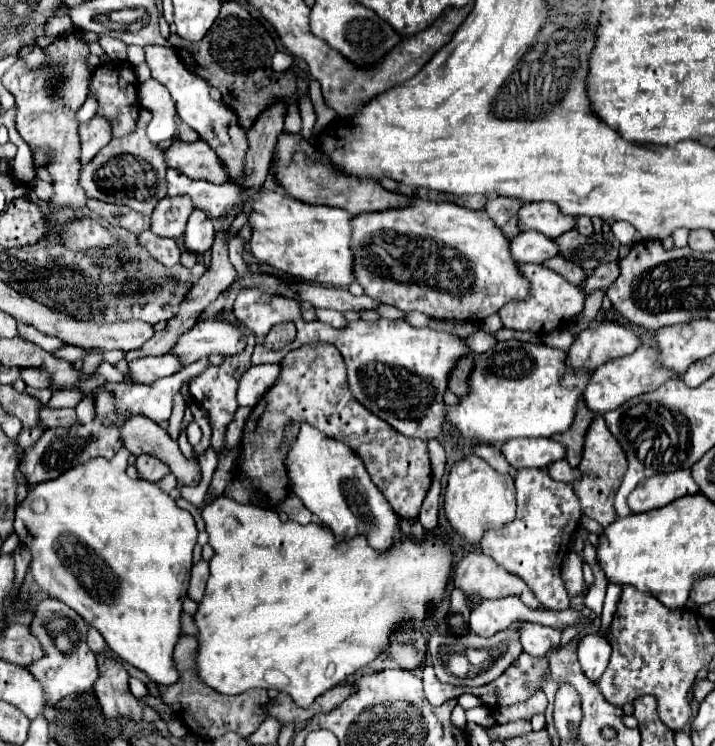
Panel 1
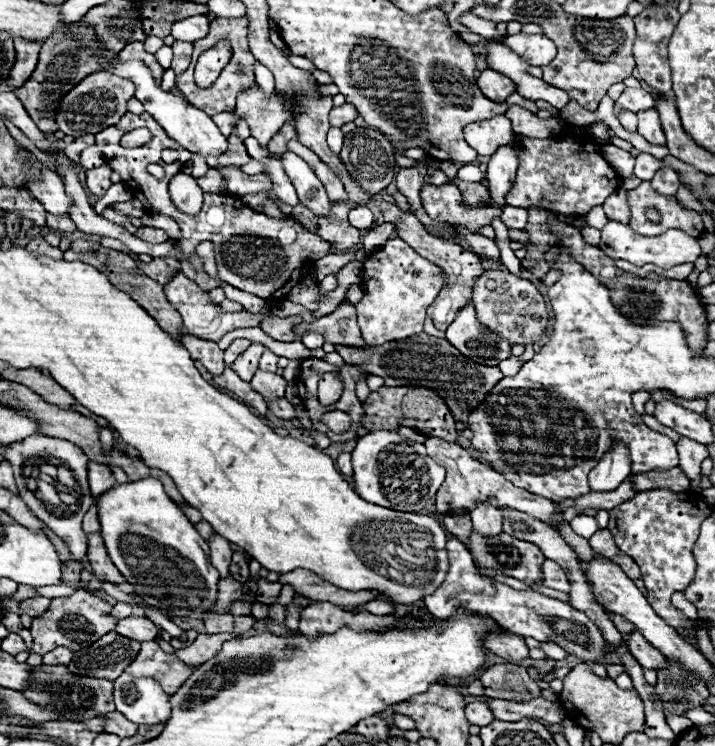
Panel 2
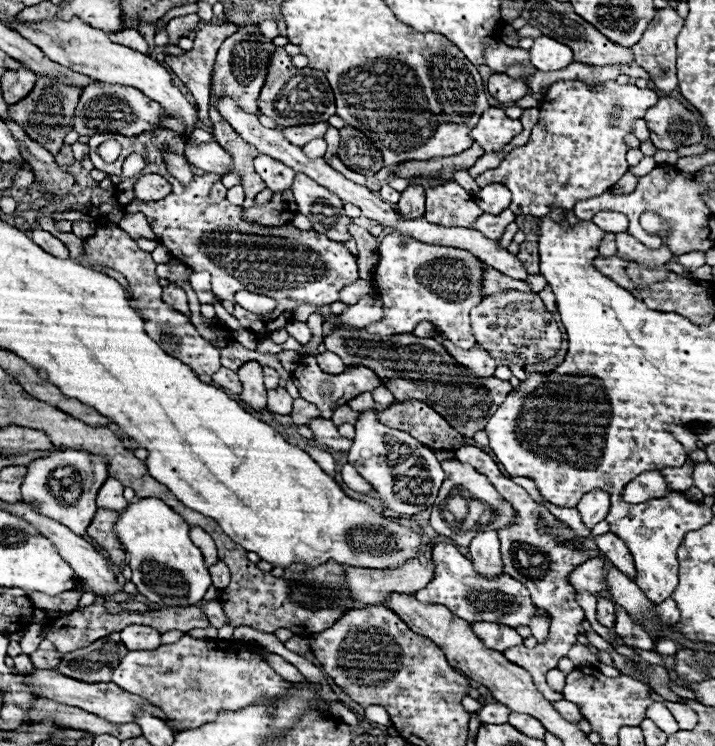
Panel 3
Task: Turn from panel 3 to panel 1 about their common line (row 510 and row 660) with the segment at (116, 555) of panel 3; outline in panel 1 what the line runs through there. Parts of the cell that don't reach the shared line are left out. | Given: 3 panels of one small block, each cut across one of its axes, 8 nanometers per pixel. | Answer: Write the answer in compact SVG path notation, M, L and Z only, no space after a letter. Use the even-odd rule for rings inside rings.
M96 656L96 660L98 660L100 676L92 688L100 702L102 712L108 718L126 716L126 718L146 720L146 722L160 720L156 710L152 710L148 704L144 704L142 700L132 696L132 692L128 688L130 676L120 662L116 662L110 656Z

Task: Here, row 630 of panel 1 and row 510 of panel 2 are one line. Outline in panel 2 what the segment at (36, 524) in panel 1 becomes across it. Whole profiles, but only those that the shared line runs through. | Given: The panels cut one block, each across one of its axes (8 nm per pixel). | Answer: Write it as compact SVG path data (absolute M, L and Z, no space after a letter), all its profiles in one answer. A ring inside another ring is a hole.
M148 478L138 482L128 482L114 486L106 494L98 498L98 518L100 518L100 532L106 544L106 550L116 564L116 568L124 574L124 578L134 584L134 594L140 596L148 606L160 610L190 610L196 614L208 612L218 594L218 580L220 574L212 568L208 560L208 542L200 538L194 524L182 514L182 510L166 496L162 482Z

